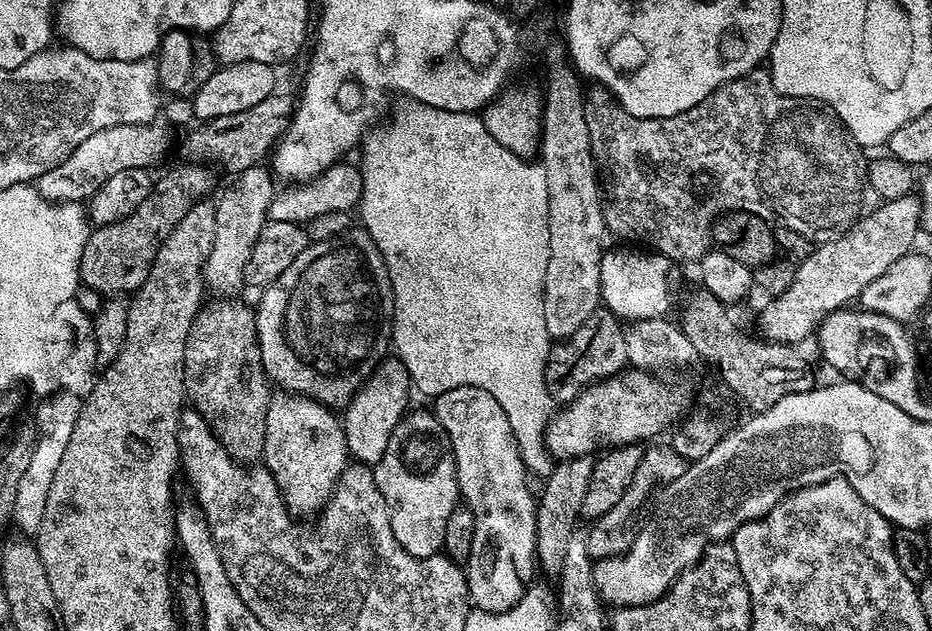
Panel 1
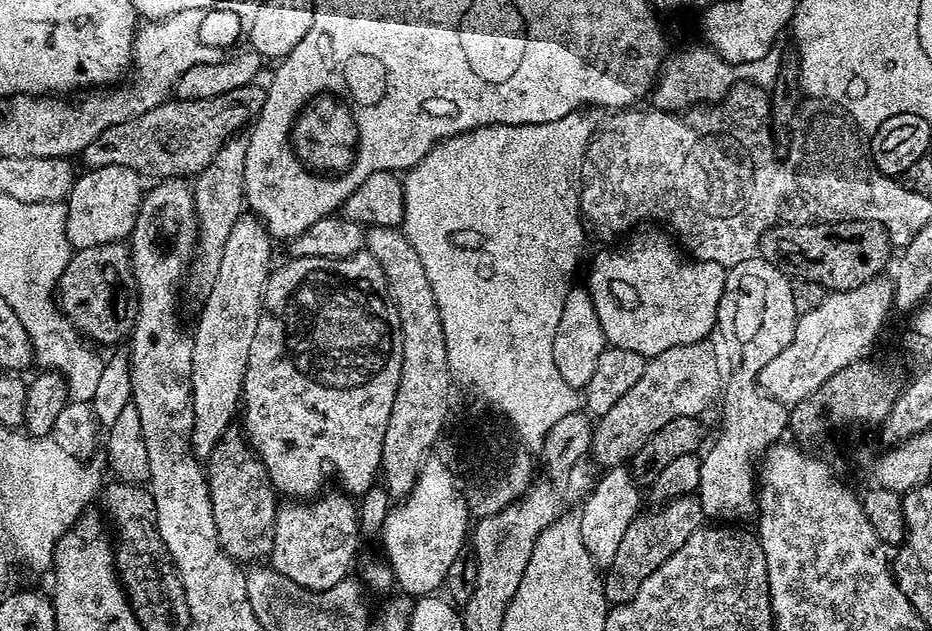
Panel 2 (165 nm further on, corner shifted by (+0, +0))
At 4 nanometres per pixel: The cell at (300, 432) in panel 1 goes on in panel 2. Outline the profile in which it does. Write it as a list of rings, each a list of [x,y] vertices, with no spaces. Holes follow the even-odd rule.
[[[340,490],[327,492],[307,502],[281,503],[270,533],[271,567],[309,592],[325,592],[349,579],[356,547],[362,542],[357,501]]]

